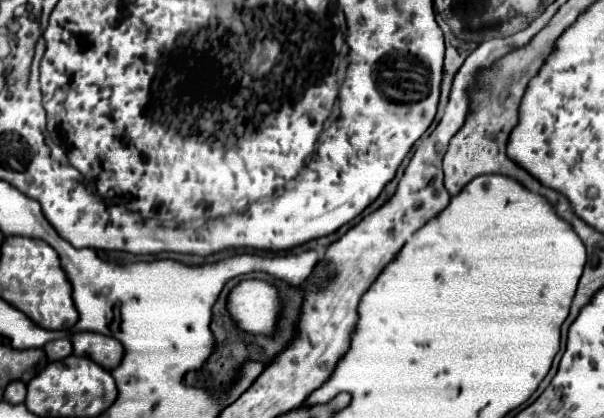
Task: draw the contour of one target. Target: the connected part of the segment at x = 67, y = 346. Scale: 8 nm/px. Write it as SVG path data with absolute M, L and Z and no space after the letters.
M54 339L54 341L44 345L44 351L46 351L50 361L64 359L64 357L68 357L72 353L72 341L70 339Z

